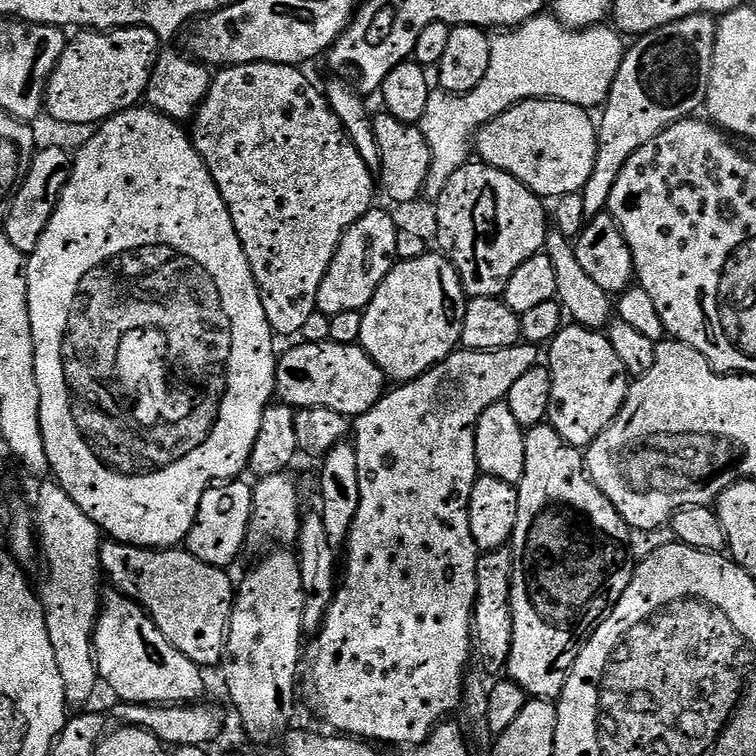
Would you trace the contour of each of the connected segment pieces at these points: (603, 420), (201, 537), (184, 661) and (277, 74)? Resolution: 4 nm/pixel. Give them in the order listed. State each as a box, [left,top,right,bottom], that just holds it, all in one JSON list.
[[546,326,630,450],[186,478,253,569],[92,594,205,704],[190,64,378,337]]

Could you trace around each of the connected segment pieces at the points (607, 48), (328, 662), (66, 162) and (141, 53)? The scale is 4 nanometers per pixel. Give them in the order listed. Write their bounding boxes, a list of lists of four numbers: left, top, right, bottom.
[[419,14,621,198],[306,343,542,744],[2,147,73,254],[44,28,162,126]]

